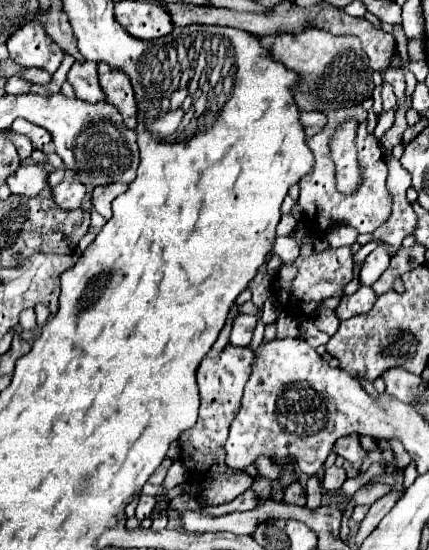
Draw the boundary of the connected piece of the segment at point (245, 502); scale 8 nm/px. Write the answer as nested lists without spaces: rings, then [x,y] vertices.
[[[248,488],[244,494],[236,496],[232,502],[226,502],[222,506],[204,506],[204,508],[200,506],[200,510],[204,514],[210,514],[210,516],[222,516],[222,514],[228,514],[234,510],[252,510],[258,504],[260,504],[260,496],[252,488]]]

